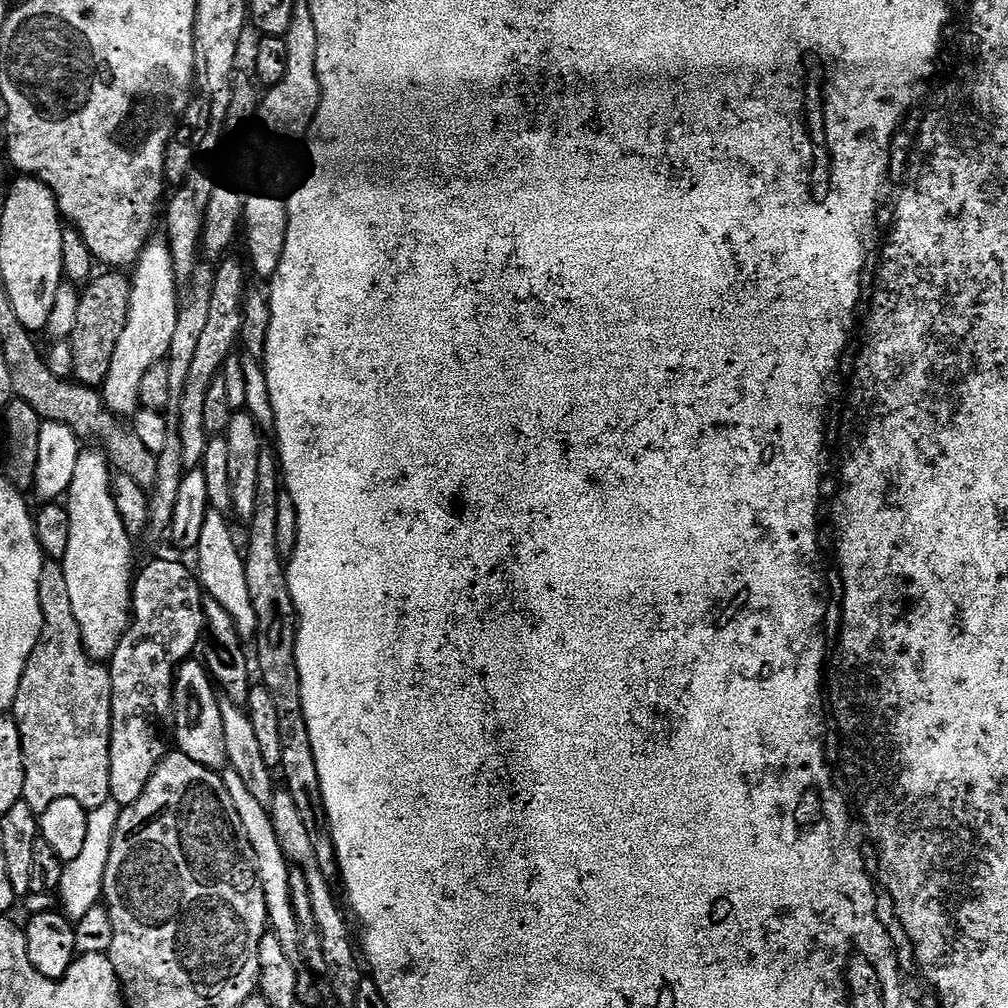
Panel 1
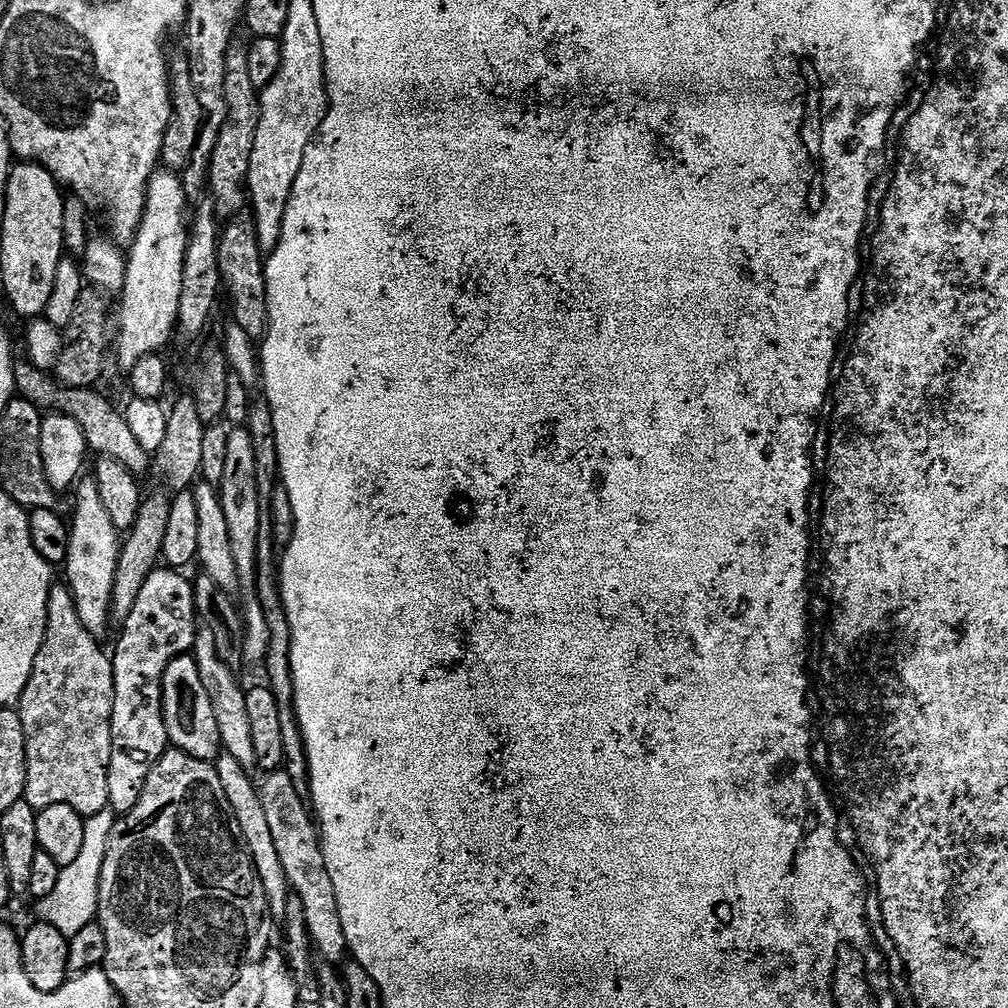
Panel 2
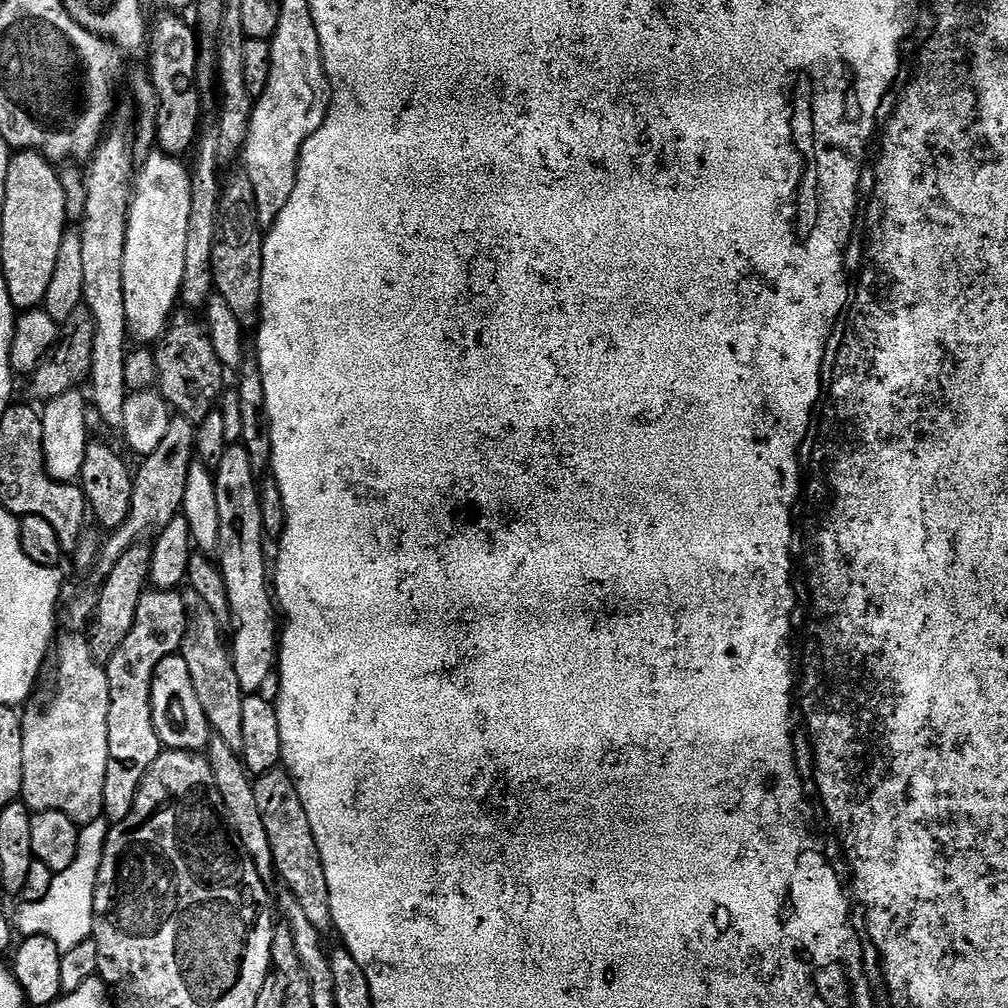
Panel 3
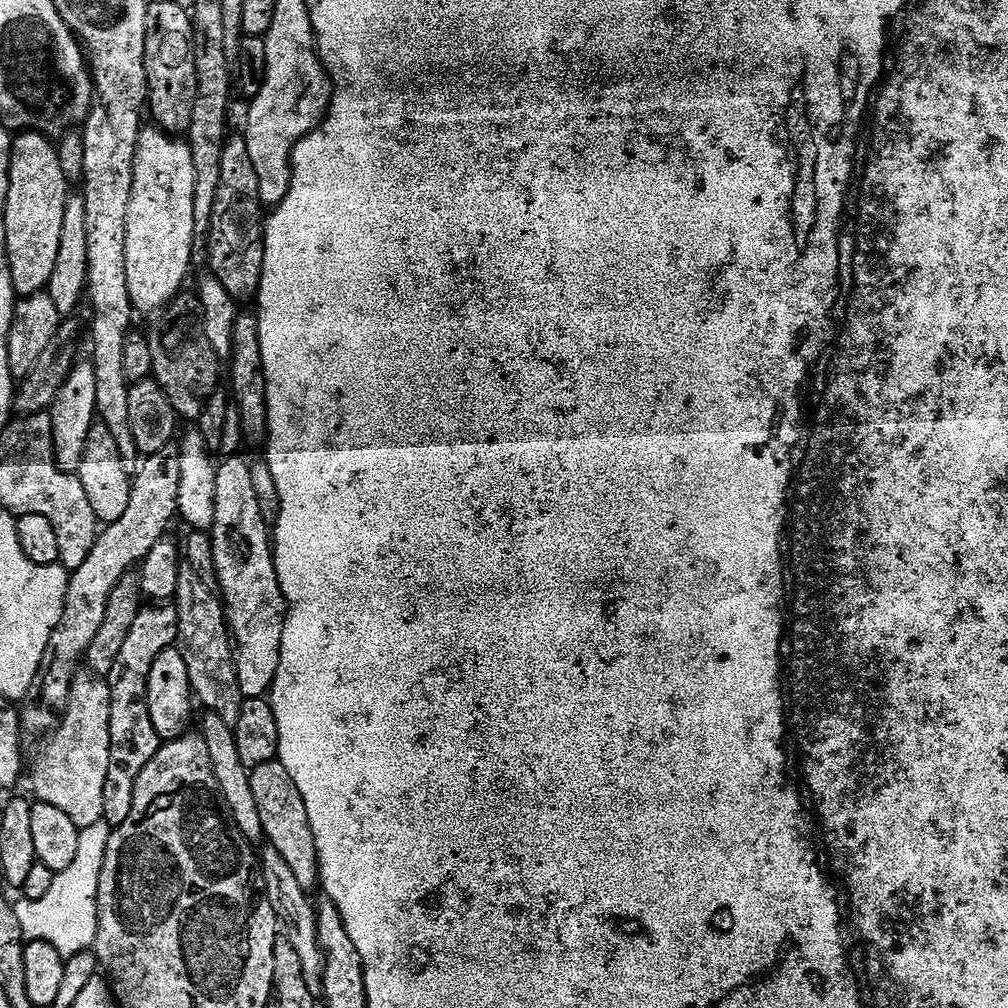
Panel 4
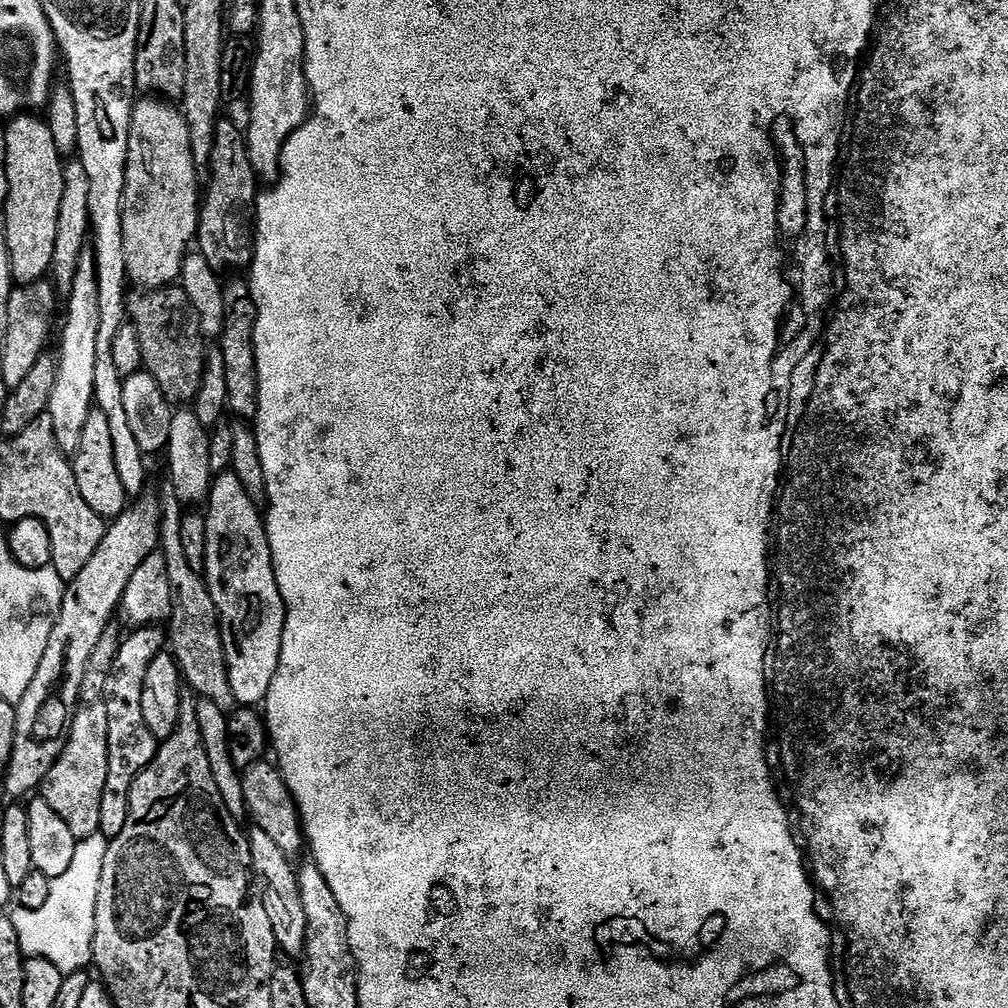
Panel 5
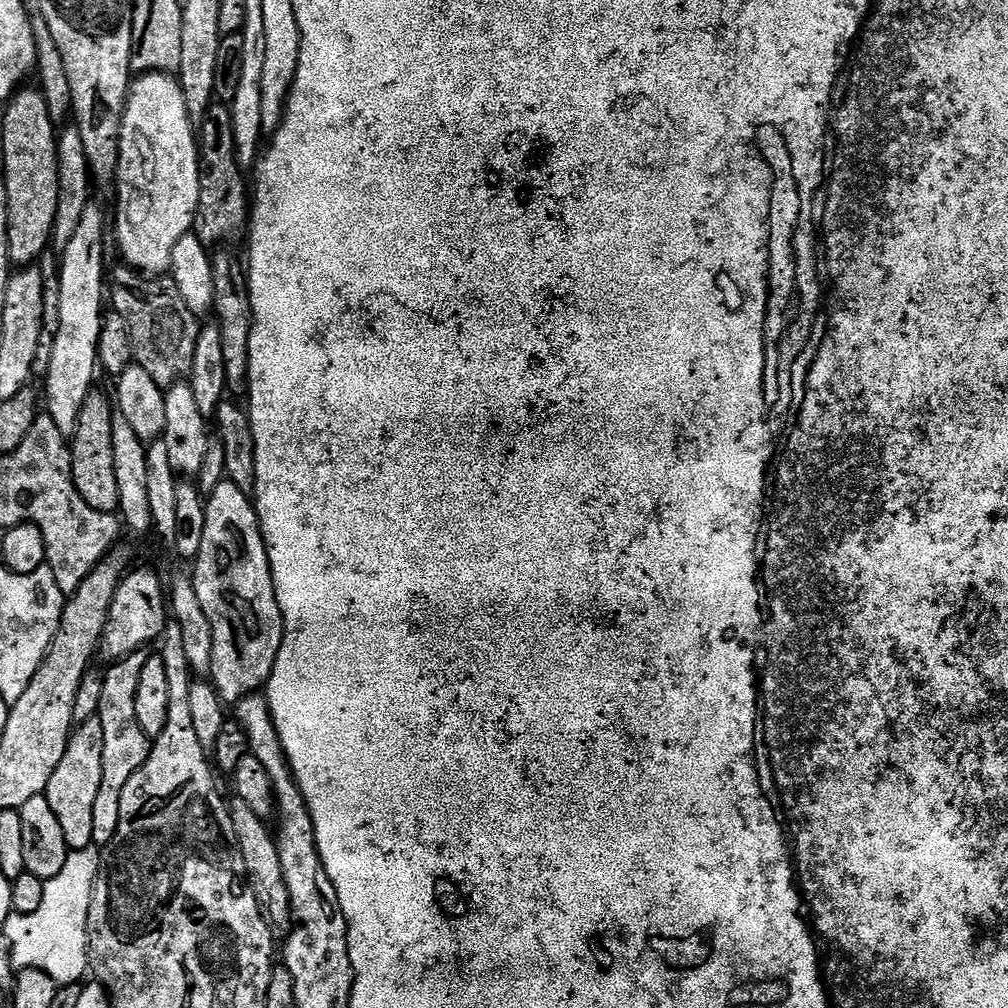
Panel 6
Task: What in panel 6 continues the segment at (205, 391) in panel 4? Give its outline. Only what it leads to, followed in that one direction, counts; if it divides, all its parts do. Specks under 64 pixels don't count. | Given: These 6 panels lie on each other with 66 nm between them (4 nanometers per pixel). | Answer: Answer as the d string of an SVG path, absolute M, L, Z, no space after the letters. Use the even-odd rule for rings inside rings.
M119 267L110 272L111 311L126 318L126 326L130 326L132 355L138 367L146 370L159 388L170 389L191 373L201 321L186 310L171 275L149 276L134 268Z

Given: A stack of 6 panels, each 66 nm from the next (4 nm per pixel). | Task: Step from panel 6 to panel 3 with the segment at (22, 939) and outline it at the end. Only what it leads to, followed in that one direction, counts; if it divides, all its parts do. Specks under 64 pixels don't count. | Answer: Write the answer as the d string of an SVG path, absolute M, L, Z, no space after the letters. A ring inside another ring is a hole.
M104 818L92 820L80 828L80 846L74 862L53 875L50 890L43 898L27 901L23 905L25 908L20 912L18 928L24 931L25 937L45 936L61 950L76 948L82 942L93 939L98 924L96 889L100 883L100 867L104 861L104 844L109 831L109 821Z

